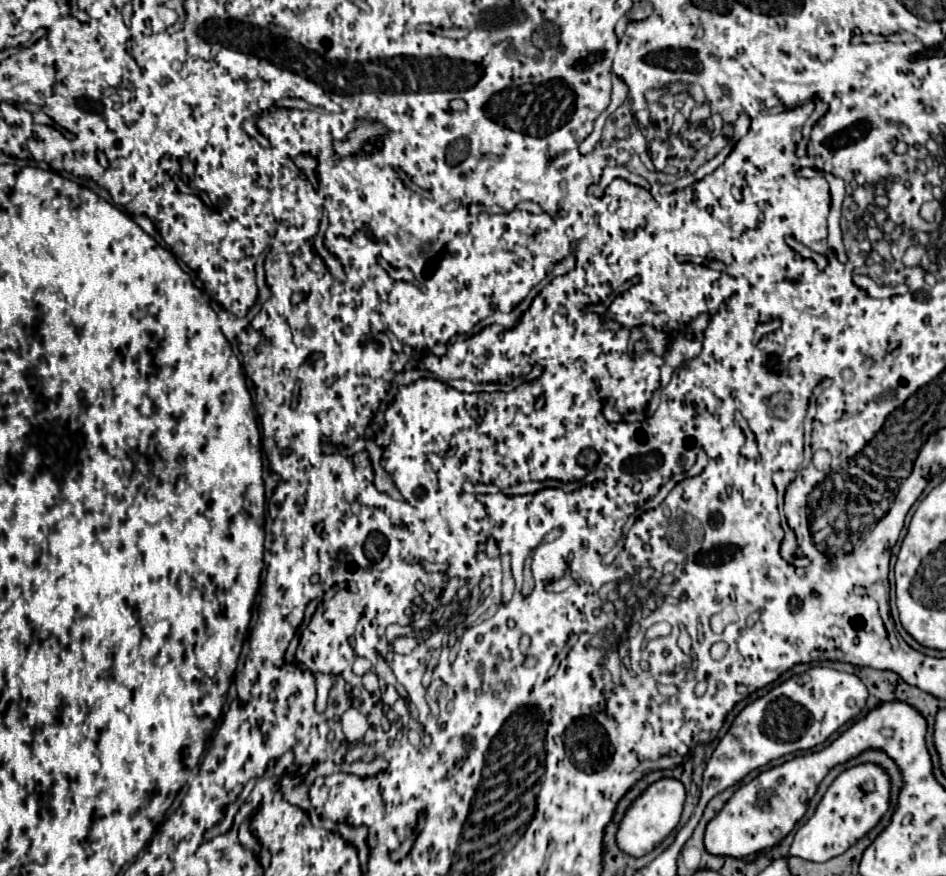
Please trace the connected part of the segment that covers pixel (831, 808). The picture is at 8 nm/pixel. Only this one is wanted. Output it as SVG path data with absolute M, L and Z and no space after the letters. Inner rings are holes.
M860 764L860 766L852 766L848 770L844 770L832 784L830 788L826 790L826 794L822 796L814 816L796 832L794 836L794 842L790 846L790 856L800 856L800 858L806 858L806 860L830 860L834 856L840 856L842 852L846 852L856 840L860 840L866 832L870 832L880 820L882 816L888 812L890 808L890 776L888 772L878 766L878 764ZM866 782L872 782L874 784L874 790L872 792L866 792L862 786Z

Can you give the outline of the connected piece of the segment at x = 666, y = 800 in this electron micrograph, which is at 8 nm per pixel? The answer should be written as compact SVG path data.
M660 778L654 784L650 784L626 810L618 832L616 832L616 844L620 848L620 852L624 852L626 856L632 858L642 858L648 852L654 850L654 846L658 846L680 822L682 816L682 808L684 808L684 800L686 800L686 790L684 784L676 778Z

